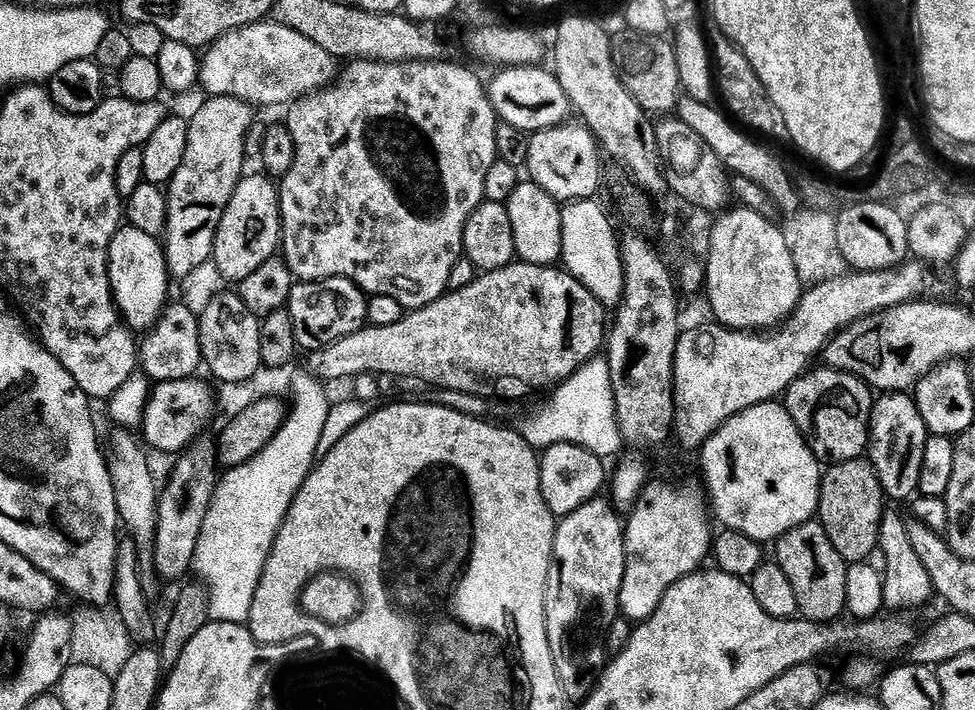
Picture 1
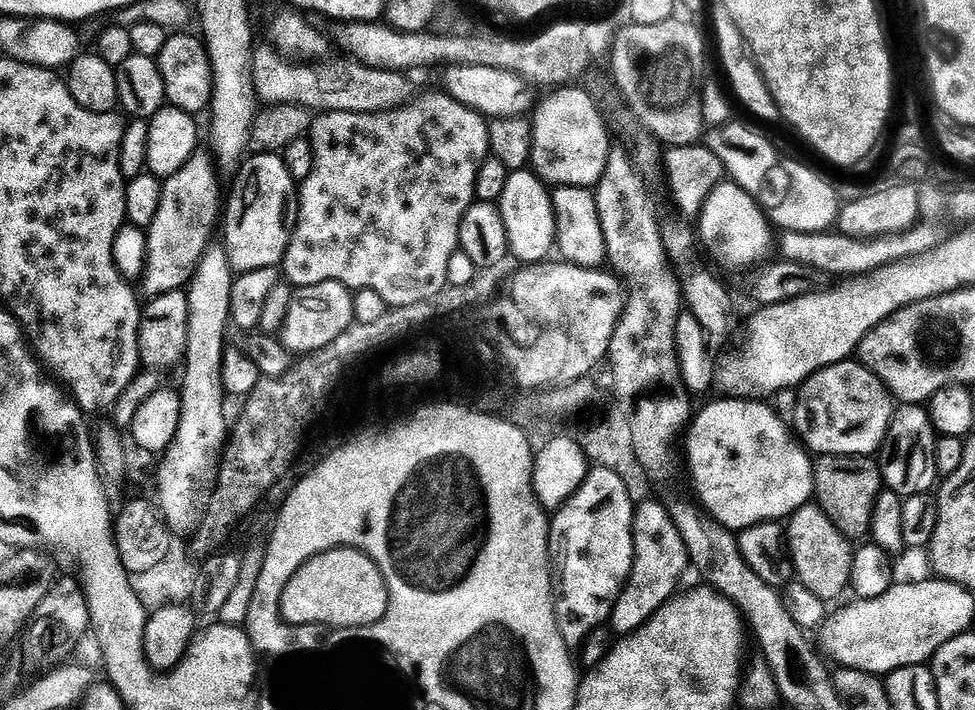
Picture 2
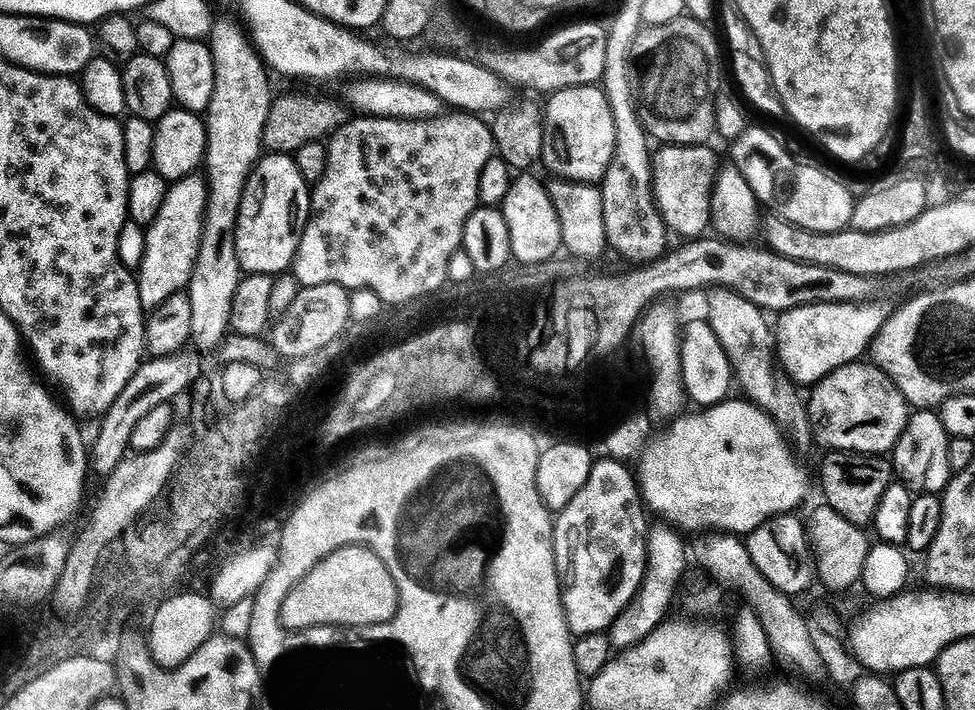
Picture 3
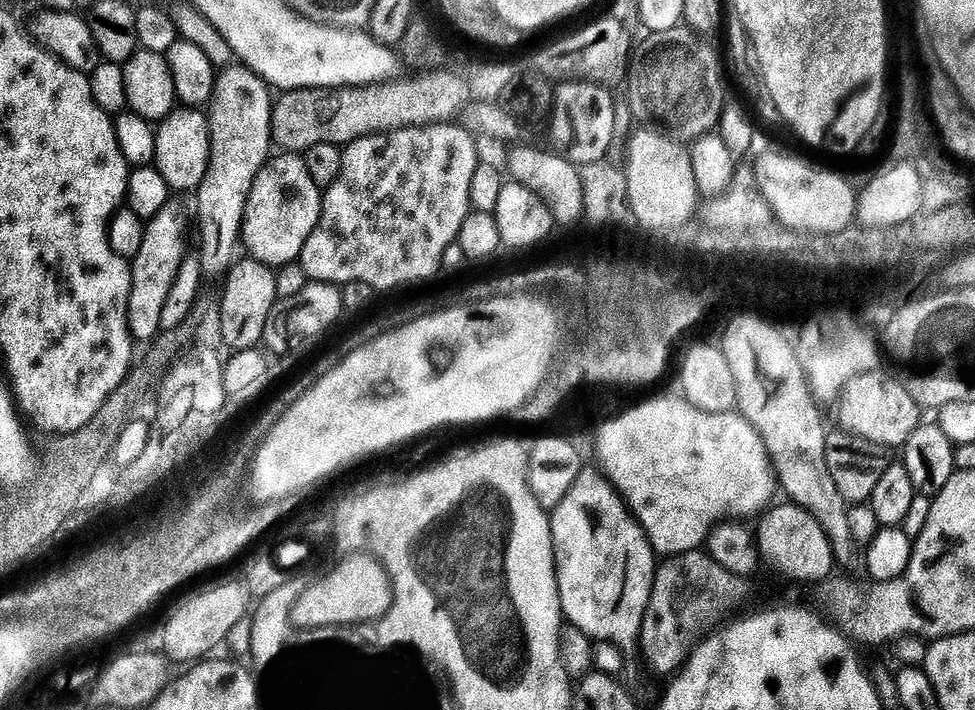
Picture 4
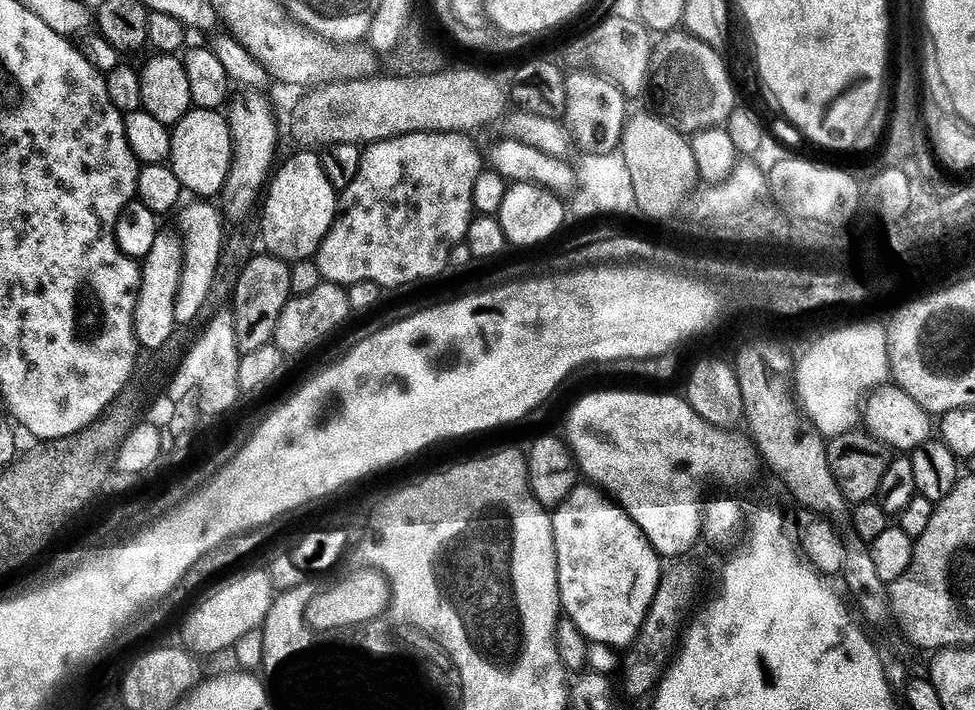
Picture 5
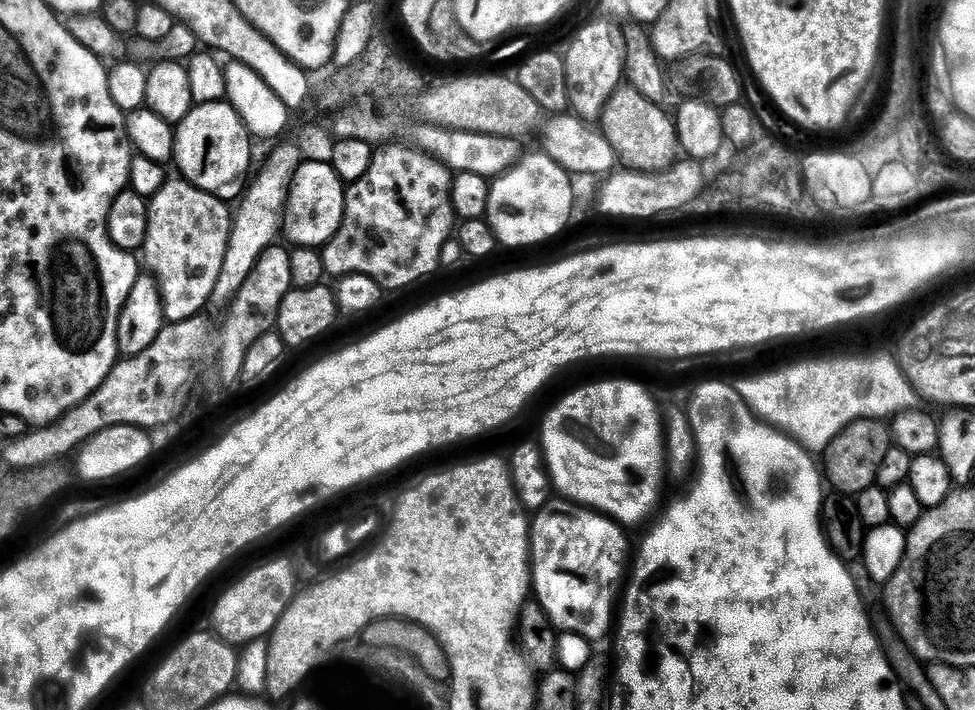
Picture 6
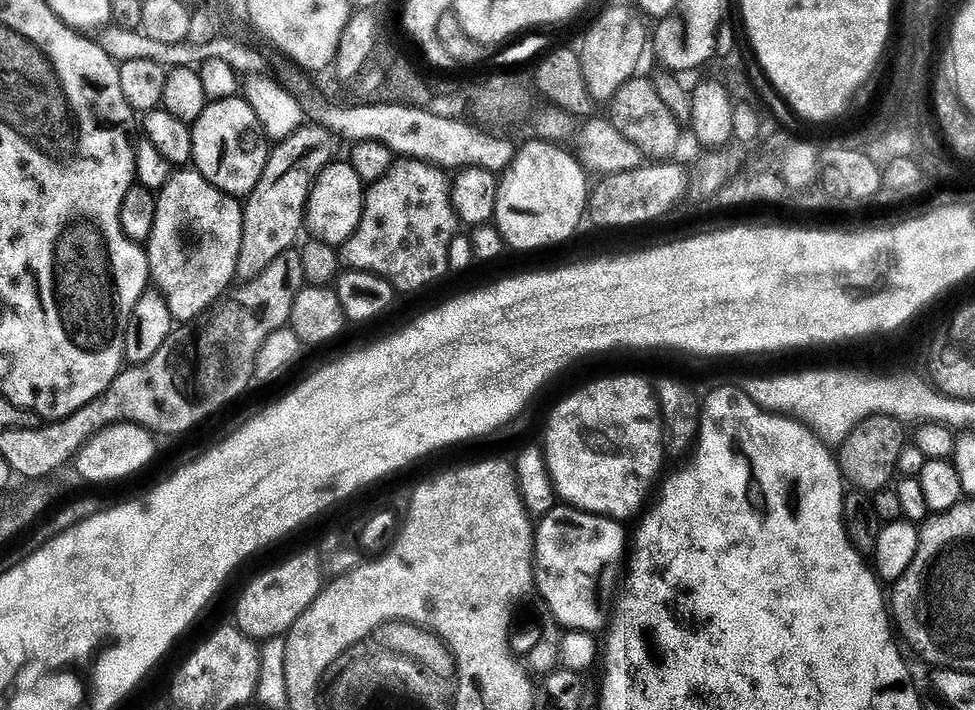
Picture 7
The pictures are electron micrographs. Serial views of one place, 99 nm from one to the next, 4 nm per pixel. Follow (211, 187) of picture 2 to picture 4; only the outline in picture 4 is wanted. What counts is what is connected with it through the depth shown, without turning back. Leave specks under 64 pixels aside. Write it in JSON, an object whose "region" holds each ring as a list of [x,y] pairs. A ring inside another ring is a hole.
{"region":[[[169,202],[153,220],[147,221],[140,248],[131,261],[132,298],[129,304],[130,327],[137,341],[152,342],[162,331],[160,323],[166,320],[164,308],[176,276],[186,263],[184,256],[184,235],[188,232],[188,220],[175,203]]]}

